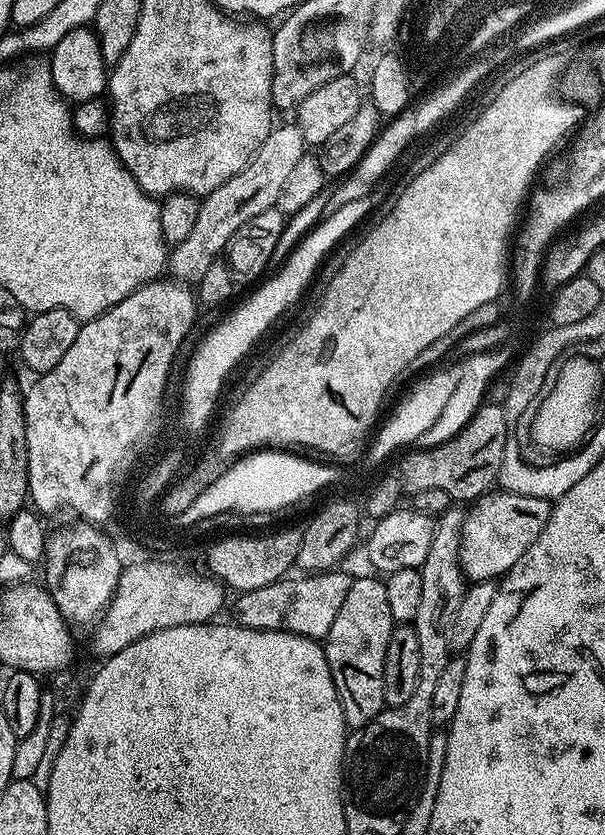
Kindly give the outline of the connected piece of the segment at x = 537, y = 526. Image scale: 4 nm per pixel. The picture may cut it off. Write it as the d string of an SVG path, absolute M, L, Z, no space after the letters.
M503 490L489 491L469 508L460 532L460 559L465 577L472 582L507 576L514 562L534 546L552 513L549 501Z

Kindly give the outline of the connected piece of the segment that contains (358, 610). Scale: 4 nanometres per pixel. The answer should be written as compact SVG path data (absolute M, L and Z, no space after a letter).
M357 575L353 579L349 594L322 644L344 711L344 723L352 730L367 726L386 707L383 698L383 671L394 621L390 614L390 601L386 598L384 580L372 576Z

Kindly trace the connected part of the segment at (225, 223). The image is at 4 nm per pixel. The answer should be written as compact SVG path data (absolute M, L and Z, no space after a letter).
M295 123L284 124L281 128L280 125L273 127L272 133L268 135L266 142L262 142L259 152L248 161L248 165L234 174L234 178L222 182L218 190L200 200L198 222L194 222L190 238L171 249L167 271L172 271L171 275L177 281L196 286L206 270L225 255L230 238L234 238L238 226L246 226L246 222L250 222L254 214L262 214L262 210L270 210L276 206L286 177L294 171L294 166L298 166L305 154L304 138Z

